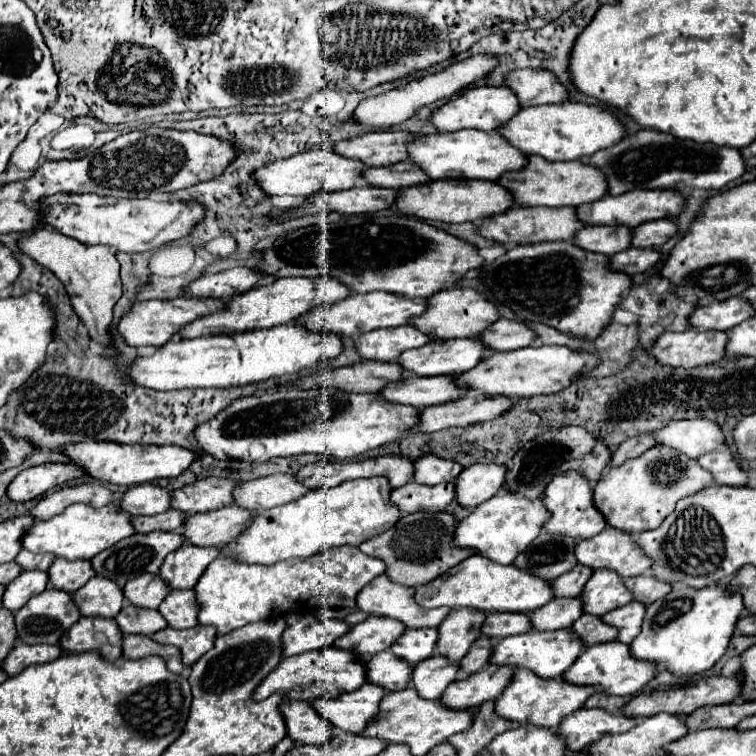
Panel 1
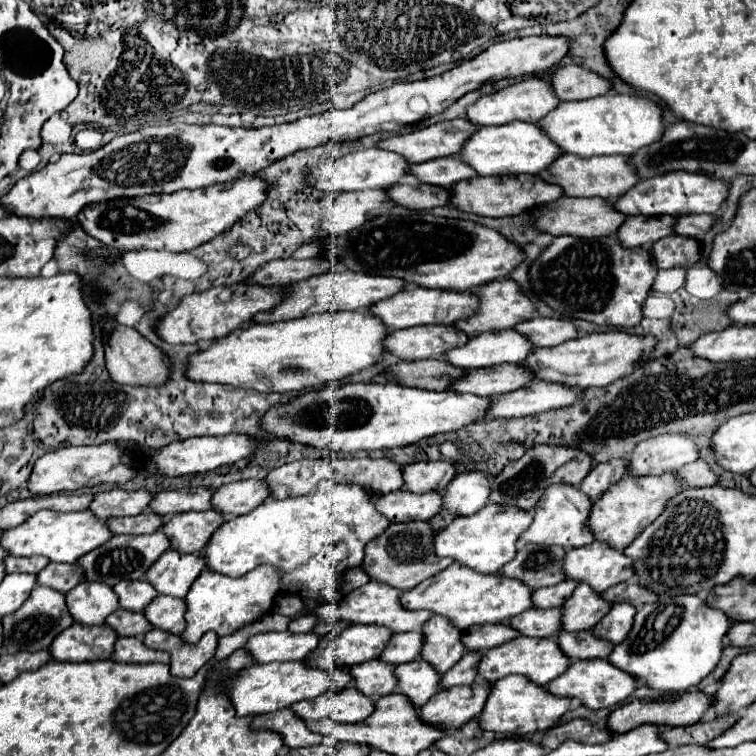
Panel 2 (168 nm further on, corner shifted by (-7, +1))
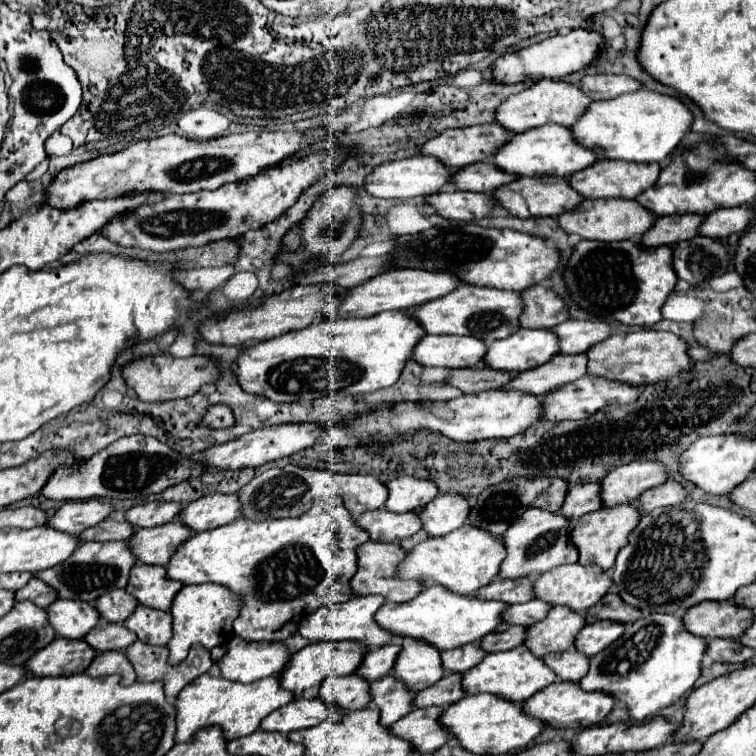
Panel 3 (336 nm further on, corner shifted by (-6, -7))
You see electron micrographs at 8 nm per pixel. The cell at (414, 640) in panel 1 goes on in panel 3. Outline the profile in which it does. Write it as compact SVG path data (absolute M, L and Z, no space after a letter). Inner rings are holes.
M386 644L382 648L376 648L376 650L368 650L360 662L360 666L354 670L356 676L368 680L368 682L374 682L374 680L380 680L382 676L388 676L394 662L396 662L396 656L400 652L400 646L398 644Z

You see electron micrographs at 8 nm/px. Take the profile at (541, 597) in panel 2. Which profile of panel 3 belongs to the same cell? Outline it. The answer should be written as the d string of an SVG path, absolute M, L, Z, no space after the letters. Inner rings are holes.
M530 600L524 604L514 604L508 606L502 612L502 622L510 624L510 626L528 626L528 624L536 624L538 620L542 620L546 616L546 612L550 610L550 606L542 600Z

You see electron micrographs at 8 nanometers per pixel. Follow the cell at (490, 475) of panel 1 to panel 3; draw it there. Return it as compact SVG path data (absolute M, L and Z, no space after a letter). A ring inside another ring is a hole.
M440 494L418 510L418 518L422 520L422 530L426 530L430 538L438 538L460 528L468 512L470 504L466 498L458 494Z

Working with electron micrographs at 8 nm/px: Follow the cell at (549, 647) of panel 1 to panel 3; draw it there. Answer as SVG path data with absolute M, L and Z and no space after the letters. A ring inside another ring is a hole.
M518 646L510 652L496 652L496 654L486 654L484 660L474 666L468 674L464 674L462 680L462 690L464 694L494 694L498 698L504 698L508 702L514 704L522 704L526 702L532 694L540 692L542 688L546 688L548 684L556 682L554 672L534 654L530 654L530 650L526 650L526 646Z

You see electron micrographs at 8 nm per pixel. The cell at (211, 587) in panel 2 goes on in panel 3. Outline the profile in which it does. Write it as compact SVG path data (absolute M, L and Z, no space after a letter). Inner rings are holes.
M198 584L198 586L182 586L176 594L170 614L172 614L172 640L168 642L168 664L178 666L186 656L190 646L200 644L206 650L214 646L226 644L232 636L232 622L238 616L240 600L230 594L230 590L220 584Z

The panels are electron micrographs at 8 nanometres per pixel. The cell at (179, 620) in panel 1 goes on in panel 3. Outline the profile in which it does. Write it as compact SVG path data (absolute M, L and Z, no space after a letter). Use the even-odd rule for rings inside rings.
M138 606L126 620L124 626L138 636L138 640L152 646L166 646L172 638L172 616L170 612Z

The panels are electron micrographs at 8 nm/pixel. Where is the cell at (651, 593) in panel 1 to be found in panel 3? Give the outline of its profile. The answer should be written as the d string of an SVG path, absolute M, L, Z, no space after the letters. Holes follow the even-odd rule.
M608 592L598 604L594 604L592 608L586 610L584 620L586 620L586 624L594 624L598 620L614 620L620 624L630 624L630 622L638 620L640 616L642 616L640 610L624 604L618 594Z

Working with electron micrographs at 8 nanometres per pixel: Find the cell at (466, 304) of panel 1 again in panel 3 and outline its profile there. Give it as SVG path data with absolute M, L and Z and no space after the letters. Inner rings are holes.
M538 284L522 292L524 312L522 312L522 328L554 328L566 322L568 304L550 288Z

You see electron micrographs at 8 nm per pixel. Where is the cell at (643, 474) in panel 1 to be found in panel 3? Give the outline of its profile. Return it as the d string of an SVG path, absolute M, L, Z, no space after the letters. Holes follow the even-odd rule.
M622 504L614 508L600 508L596 512L590 512L578 520L578 524L570 532L570 540L574 540L580 564L582 566L600 566L602 570L610 570L614 566L616 554L628 544L628 534L634 530L638 520L642 518L640 510L634 504Z

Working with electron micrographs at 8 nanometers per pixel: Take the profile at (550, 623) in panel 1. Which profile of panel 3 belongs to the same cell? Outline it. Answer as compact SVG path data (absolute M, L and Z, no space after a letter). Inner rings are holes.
M502 624L494 632L486 634L480 640L480 648L484 652L488 652L488 654L492 654L492 652L504 652L504 650L512 650L512 648L524 644L524 638L526 638L526 628L524 626Z

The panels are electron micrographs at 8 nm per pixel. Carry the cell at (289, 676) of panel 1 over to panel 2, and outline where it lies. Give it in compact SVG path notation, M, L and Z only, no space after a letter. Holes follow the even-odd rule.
M283 662L283 664L255 664L243 670L239 676L227 680L227 694L233 700L237 716L247 716L289 708L299 700L315 698L329 690L343 690L347 686L351 686L351 672L347 666L339 670L321 670L307 666L307 662Z

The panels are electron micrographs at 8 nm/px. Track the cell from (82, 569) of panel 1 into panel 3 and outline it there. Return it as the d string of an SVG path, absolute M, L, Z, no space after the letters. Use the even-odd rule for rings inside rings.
M32 578L24 588L20 588L18 592L16 592L16 602L20 602L20 600L30 600L30 602L34 602L36 606L40 606L40 608L48 608L54 600L56 600L56 592L52 590L52 588L48 588L42 580L36 580L36 578Z

